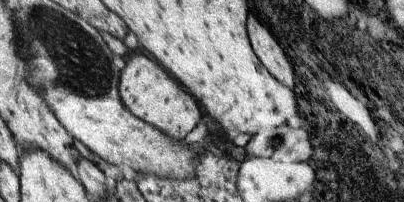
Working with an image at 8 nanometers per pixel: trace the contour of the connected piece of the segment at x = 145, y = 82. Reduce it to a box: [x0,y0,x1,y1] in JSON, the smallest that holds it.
[118,54,201,140]

